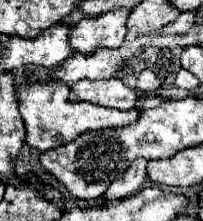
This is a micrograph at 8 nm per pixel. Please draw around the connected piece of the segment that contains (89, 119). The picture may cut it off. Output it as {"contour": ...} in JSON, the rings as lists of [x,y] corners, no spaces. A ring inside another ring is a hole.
{"contour":[[[38,80],[26,82],[26,84],[18,86],[16,98],[18,98],[20,114],[26,124],[26,144],[40,152],[46,152],[50,148],[72,142],[82,132],[88,132],[88,130],[116,128],[116,126],[132,124],[140,116],[138,108],[120,114],[120,110],[112,110],[112,108],[108,110],[104,106],[96,106],[90,102],[70,102],[68,88],[58,82],[38,82]]]}

